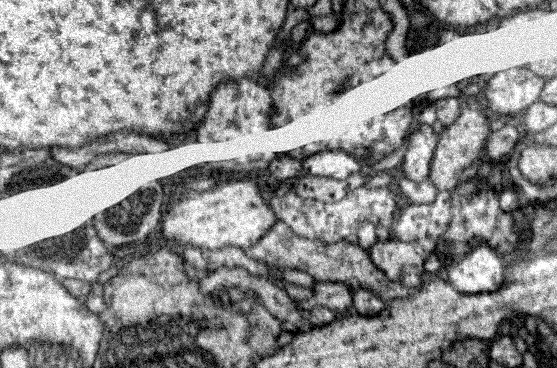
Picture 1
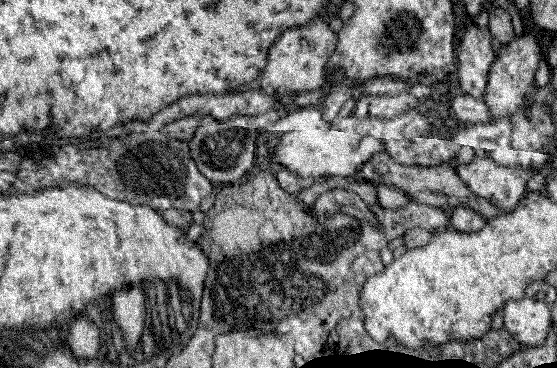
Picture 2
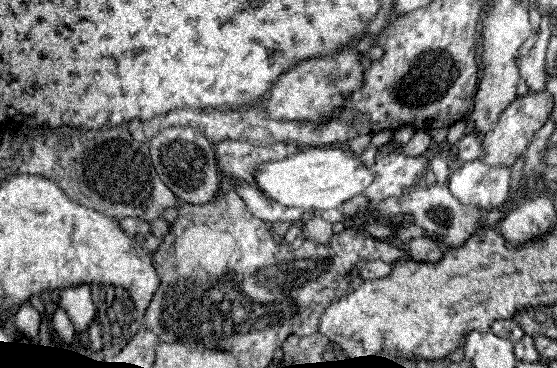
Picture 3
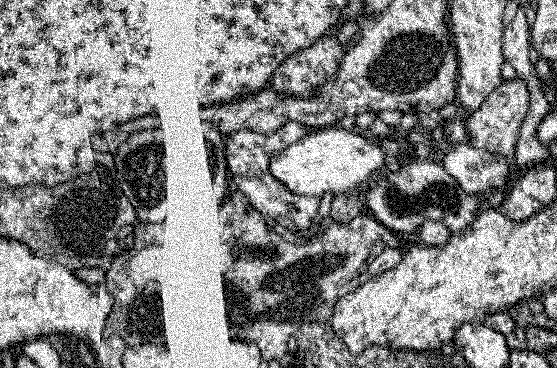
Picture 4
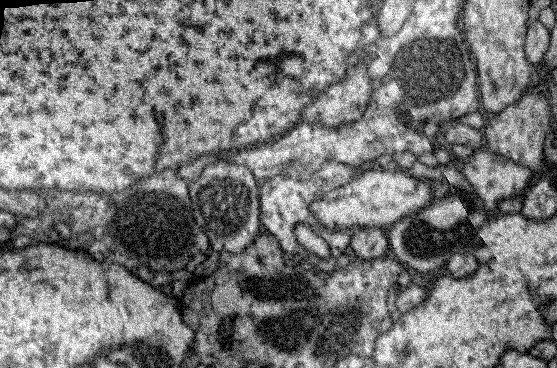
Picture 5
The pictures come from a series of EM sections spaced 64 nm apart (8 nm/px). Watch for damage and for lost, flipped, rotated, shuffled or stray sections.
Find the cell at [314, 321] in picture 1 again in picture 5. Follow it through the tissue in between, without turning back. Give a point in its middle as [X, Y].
[413, 295]

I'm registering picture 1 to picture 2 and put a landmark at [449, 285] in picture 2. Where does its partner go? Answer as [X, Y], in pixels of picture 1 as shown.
[347, 364]

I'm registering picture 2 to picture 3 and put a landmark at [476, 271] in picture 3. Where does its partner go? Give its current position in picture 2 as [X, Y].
[516, 236]

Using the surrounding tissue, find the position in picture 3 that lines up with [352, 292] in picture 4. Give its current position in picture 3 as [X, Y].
[343, 299]

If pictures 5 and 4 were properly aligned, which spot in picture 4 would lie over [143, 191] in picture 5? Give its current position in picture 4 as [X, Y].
[76, 192]

